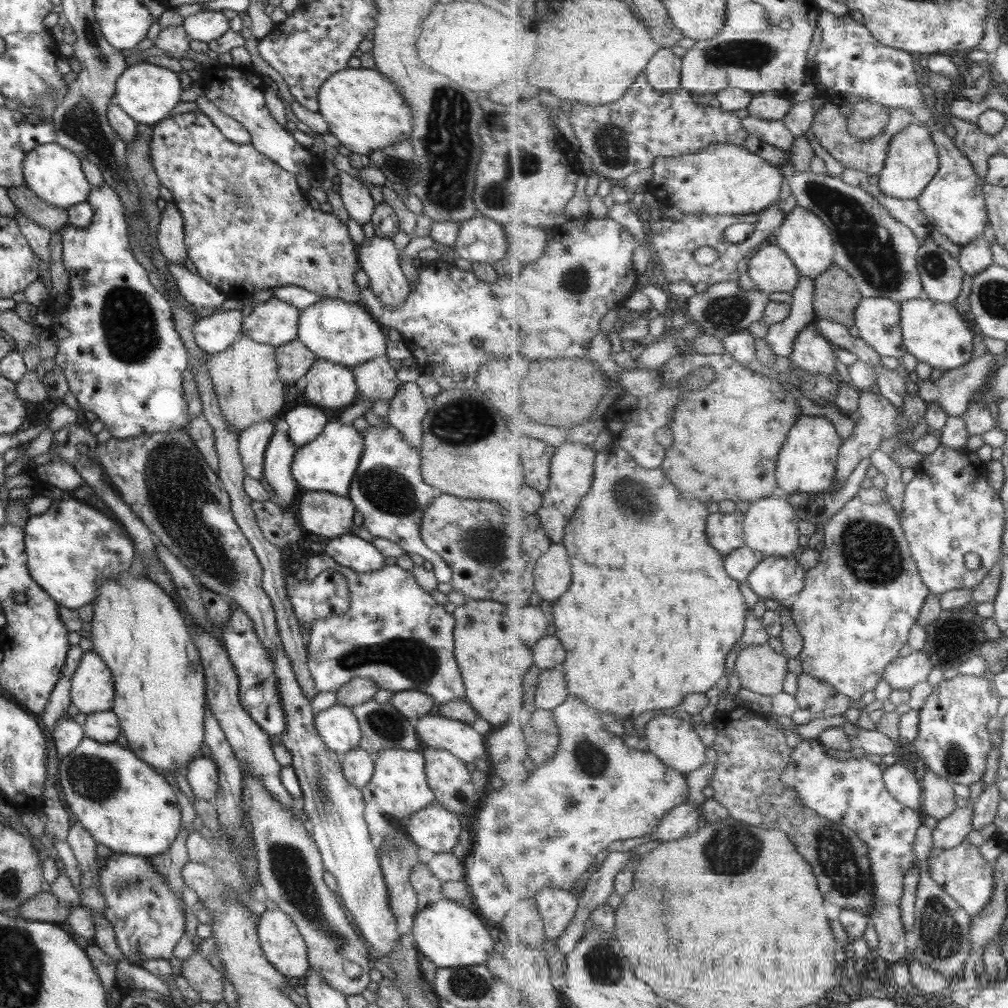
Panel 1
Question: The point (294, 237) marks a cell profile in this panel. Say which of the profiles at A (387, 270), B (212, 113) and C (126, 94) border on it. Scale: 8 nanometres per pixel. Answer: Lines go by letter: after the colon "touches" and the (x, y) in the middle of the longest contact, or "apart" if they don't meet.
A: touches (356, 257)
B: touches (220, 131)
C: touches (158, 121)

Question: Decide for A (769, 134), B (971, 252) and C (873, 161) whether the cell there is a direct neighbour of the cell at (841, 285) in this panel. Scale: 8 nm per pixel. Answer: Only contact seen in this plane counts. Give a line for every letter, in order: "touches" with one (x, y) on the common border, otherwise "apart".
A: apart
B: apart
C: apart

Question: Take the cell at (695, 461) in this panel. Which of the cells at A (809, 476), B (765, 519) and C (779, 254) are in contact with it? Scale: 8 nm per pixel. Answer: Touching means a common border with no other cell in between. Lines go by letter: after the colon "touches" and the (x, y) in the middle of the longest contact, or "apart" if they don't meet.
A: touches (780, 451)
B: touches (764, 497)
C: apart

